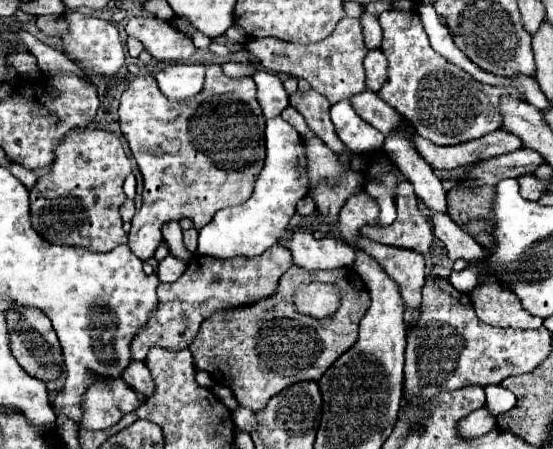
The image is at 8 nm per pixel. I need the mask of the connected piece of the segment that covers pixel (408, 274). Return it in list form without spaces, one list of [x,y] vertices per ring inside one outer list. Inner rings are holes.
[[[362,238],[360,242],[362,250],[366,250],[374,260],[380,262],[384,272],[398,282],[404,304],[406,304],[406,314],[404,322],[410,326],[416,316],[418,316],[418,304],[420,304],[420,292],[424,286],[424,256],[418,254],[416,250],[406,250],[406,248],[396,248],[396,246],[386,246],[372,242],[368,238]]]

